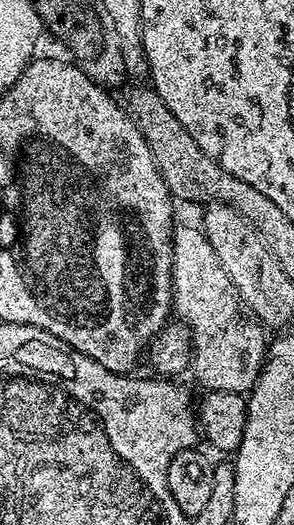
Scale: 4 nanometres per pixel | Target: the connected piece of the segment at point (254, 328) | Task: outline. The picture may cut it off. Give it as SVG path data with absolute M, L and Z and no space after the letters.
M176 223L171 238L171 302L173 312L191 331L190 371L204 384L204 389L213 392L250 393L259 380L263 364L267 360L269 336L264 325L255 319L250 308L239 297L229 274L217 262L213 246L209 246L202 227L190 228L187 224Z

